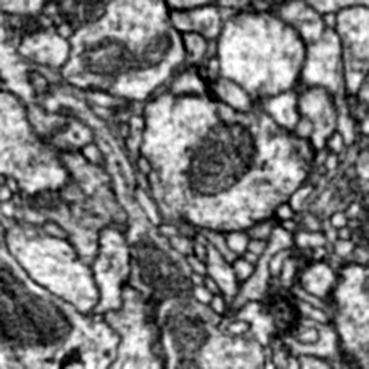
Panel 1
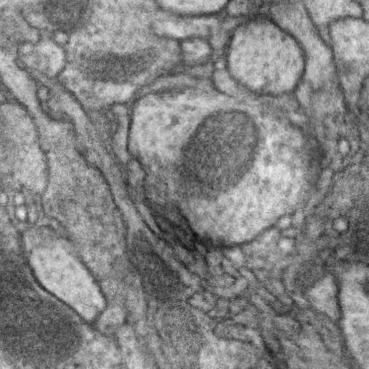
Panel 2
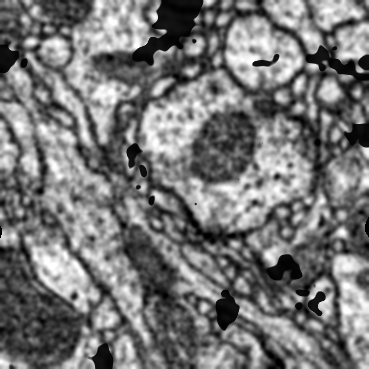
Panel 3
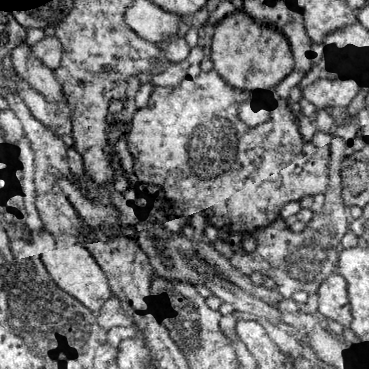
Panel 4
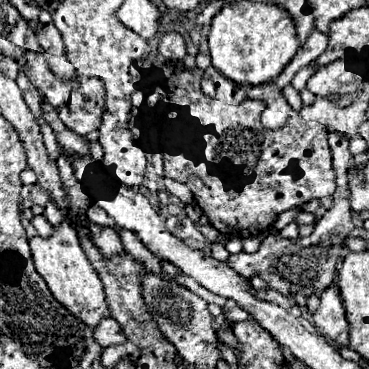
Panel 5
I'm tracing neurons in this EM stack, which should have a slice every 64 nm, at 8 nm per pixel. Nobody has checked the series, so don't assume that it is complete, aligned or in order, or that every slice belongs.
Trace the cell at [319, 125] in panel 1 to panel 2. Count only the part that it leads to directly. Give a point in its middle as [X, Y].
[331, 109]

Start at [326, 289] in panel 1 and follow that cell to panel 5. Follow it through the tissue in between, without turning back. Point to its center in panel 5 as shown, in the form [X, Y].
[330, 319]

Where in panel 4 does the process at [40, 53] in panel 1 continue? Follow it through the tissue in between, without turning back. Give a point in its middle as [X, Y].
[50, 50]

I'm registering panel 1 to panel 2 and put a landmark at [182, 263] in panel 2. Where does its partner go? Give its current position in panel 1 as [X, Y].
[182, 253]

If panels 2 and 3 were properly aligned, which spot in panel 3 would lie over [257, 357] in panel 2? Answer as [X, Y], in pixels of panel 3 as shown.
[257, 361]

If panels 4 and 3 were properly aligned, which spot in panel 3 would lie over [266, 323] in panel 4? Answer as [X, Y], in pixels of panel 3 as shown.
[254, 328]

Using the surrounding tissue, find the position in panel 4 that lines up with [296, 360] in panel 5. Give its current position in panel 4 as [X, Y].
[297, 350]

